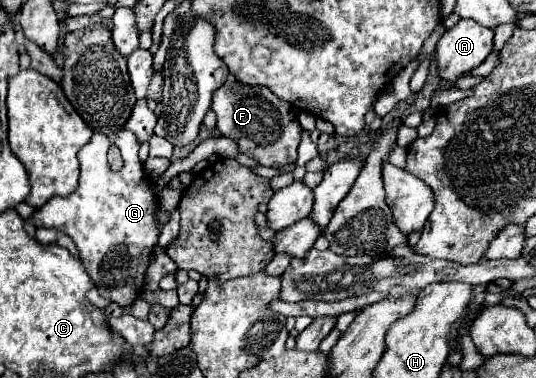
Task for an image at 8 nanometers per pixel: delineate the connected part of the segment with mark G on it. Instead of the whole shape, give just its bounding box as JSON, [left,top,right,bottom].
[29,130,163,308]

